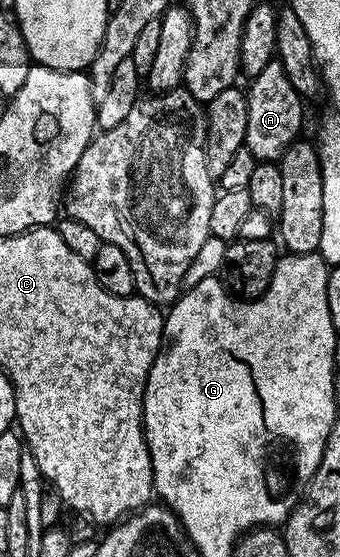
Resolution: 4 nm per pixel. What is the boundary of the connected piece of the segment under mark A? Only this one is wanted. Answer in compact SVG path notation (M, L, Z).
M276 58L267 62L267 66L263 66L263 70L259 70L259 74L248 83L247 134L243 147L258 162L280 161L281 155L302 135L301 123L305 120L306 105L287 79L287 70L283 70L281 61Z

